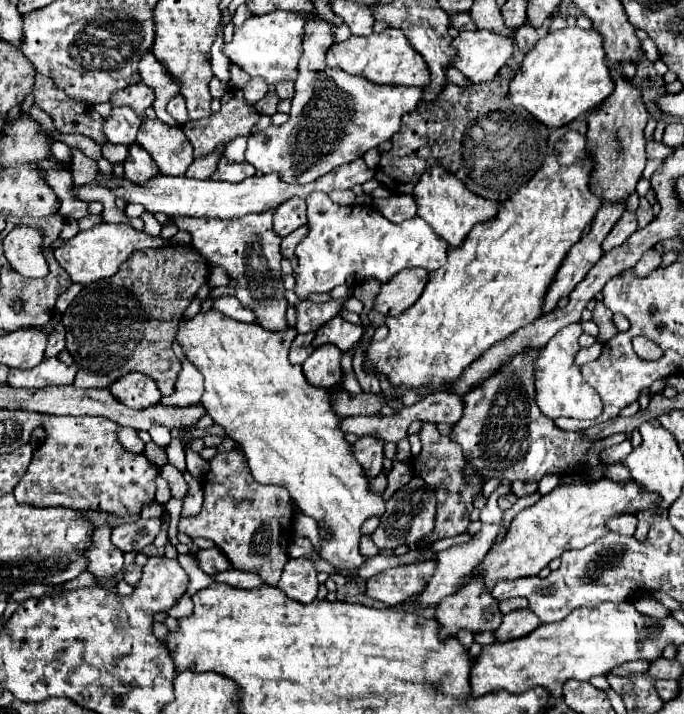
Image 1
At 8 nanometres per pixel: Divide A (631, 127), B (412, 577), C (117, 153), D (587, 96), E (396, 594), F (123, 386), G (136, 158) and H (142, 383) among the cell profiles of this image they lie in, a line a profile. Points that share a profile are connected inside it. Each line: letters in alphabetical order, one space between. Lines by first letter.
A
B E
C
D
F H
G

